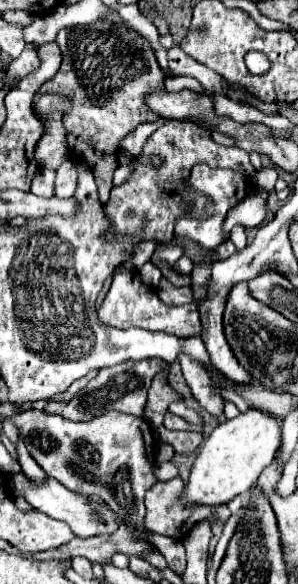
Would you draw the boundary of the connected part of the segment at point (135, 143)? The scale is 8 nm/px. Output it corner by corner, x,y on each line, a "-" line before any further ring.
160,118
160,120
152,122
152,124
144,122
144,124
138,126
132,134
128,134
128,138
124,138
124,142
122,142
122,150
128,150
132,156
138,156
138,154
142,152
142,146
144,146
146,138
148,138
156,128
160,128
164,122
166,122
164,118

